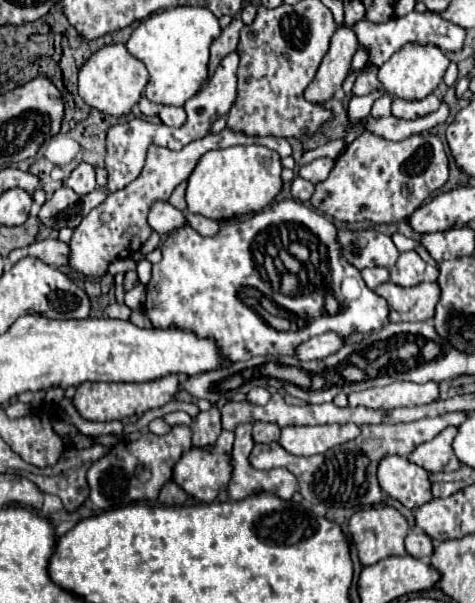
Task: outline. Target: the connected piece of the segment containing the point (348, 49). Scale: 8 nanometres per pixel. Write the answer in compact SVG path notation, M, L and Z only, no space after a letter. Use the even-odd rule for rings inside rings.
M337 27L337 31L331 37L329 51L323 57L315 79L305 89L305 99L319 105L329 101L341 89L357 49L359 49L359 41L353 29Z

